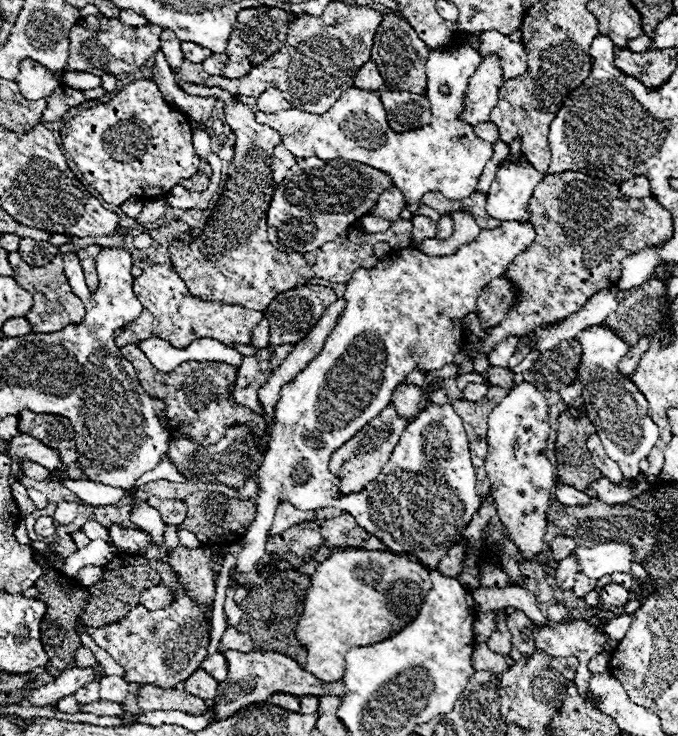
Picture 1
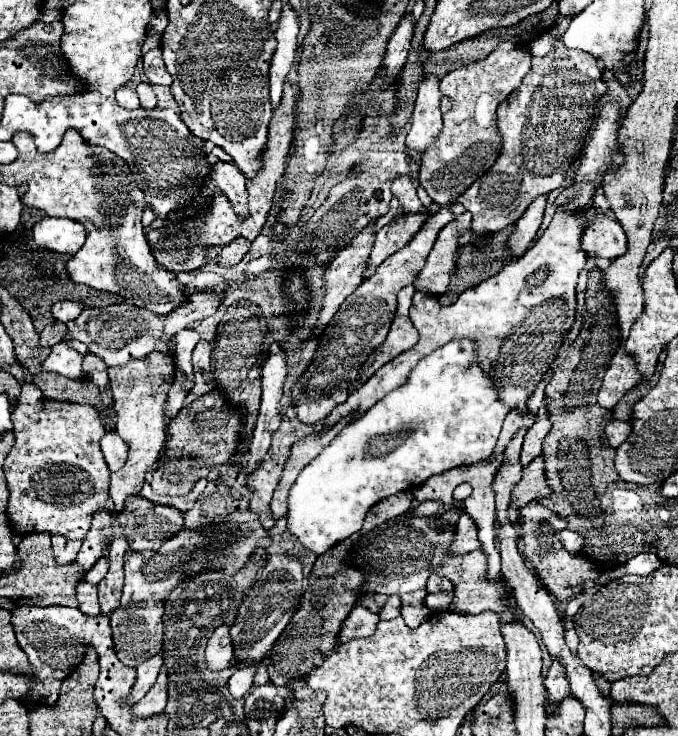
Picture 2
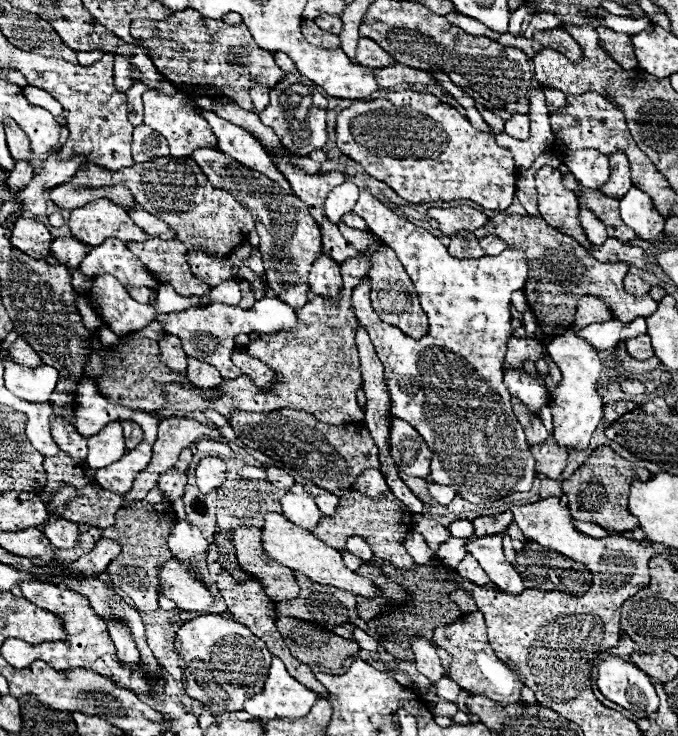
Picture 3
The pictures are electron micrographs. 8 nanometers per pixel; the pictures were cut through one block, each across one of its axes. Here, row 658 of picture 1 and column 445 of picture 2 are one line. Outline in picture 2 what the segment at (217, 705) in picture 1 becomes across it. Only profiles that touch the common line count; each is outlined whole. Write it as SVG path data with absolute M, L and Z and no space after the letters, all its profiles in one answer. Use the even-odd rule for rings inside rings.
M468 212L460 214L456 220L446 224L434 244L432 254L426 260L424 270L418 274L414 286L416 290L442 296L448 292L450 276L456 272L456 260L458 260L458 238L470 230L472 216Z

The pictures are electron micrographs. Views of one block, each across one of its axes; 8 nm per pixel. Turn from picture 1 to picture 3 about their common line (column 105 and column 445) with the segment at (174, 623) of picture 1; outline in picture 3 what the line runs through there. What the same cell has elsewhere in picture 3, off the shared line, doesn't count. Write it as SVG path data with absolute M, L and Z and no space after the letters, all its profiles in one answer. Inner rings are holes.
M482 612L462 614L454 624L436 628L434 644L442 646L452 656L452 664L448 668L448 678L452 678L460 688L464 688L468 692L484 694L502 704L514 704L520 700L520 692L522 692L524 684L520 682L518 674L512 668L508 668L508 664L498 660L494 650L490 648Z

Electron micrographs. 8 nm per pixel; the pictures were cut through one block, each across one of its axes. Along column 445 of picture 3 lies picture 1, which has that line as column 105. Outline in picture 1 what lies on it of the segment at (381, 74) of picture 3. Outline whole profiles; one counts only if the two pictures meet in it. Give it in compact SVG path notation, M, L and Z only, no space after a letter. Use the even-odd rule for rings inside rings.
M60 84L60 88L56 88L56 92L52 92L52 96L48 96L46 100L46 110L44 110L44 116L42 116L42 122L56 122L60 120L72 106L78 106L80 102L86 102L86 100L94 100L94 98L100 98L104 96L106 90L102 86L98 86L96 90L86 90L86 92L80 92L80 90L74 90L66 84Z

